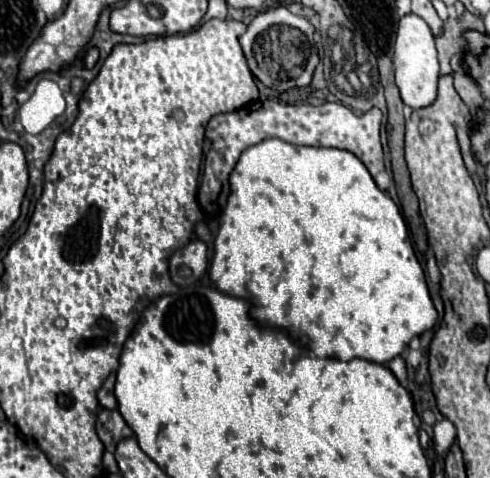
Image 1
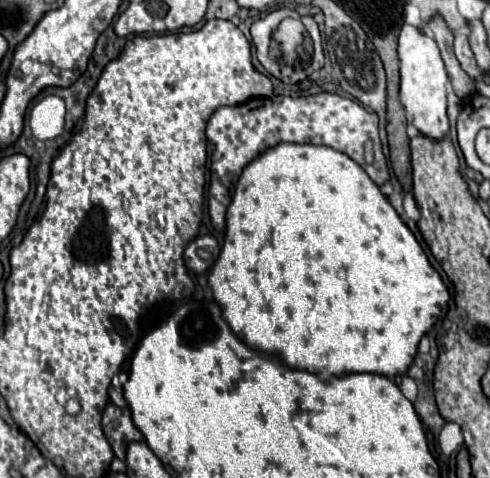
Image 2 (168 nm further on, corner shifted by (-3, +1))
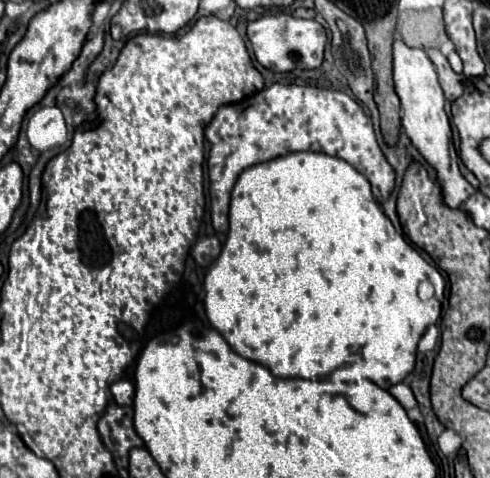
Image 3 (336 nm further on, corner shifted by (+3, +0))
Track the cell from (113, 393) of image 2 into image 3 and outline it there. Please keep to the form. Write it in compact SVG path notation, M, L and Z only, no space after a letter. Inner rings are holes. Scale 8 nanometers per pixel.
M119 380L111 386L113 400L119 406L129 406L133 402L133 392L135 392L135 386L133 386L133 382L127 382L127 380Z

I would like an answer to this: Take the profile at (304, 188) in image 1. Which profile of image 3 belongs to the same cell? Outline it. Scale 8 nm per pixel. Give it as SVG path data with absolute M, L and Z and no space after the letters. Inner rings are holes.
M291 152L269 162L255 164L241 172L231 192L229 206L229 234L225 246L209 268L205 276L205 312L211 326L229 342L229 346L243 358L257 362L273 372L279 378L309 378L309 380L329 380L329 382L359 382L361 378L375 382L381 388L391 388L401 382L415 366L415 352L421 334L427 326L435 324L441 316L441 300L445 290L445 280L437 268L427 264L413 248L405 242L401 234L393 228L391 220L385 216L377 200L373 198L369 180L359 174L351 164L341 158L323 154L323 152ZM427 278L435 286L435 296L427 302L421 302L417 296L419 282Z

